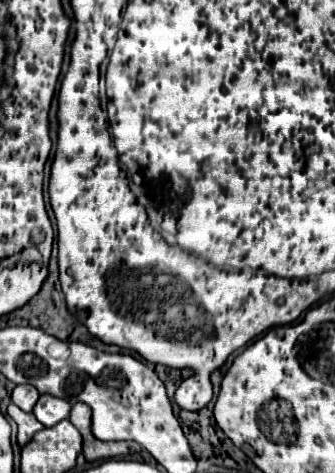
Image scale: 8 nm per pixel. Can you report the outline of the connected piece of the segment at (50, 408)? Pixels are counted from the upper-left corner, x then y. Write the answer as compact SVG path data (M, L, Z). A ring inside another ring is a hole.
M39 396L33 414L43 426L55 426L57 422L65 420L71 412L71 404L67 400L55 398L55 396Z

